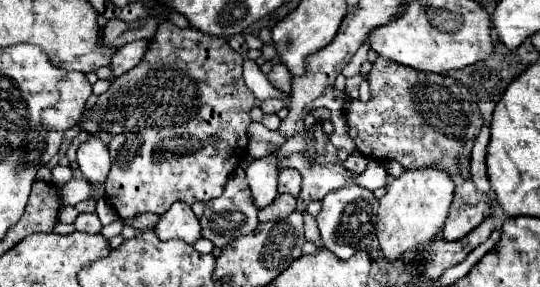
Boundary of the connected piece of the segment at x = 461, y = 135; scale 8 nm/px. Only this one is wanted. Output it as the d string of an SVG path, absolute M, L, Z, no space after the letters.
M378 57L372 65L370 89L372 99L368 103L348 103L348 135L356 143L356 149L370 159L396 159L406 169L424 165L446 169L456 183L456 191L446 225L442 227L442 237L446 241L462 239L492 215L490 207L494 203L494 197L490 199L486 193L478 191L470 179L470 153L484 123L478 105L468 101L468 89L452 77L416 71L384 57Z

